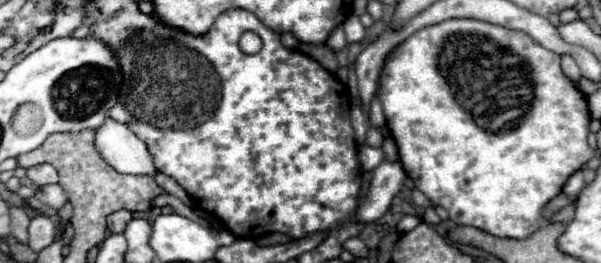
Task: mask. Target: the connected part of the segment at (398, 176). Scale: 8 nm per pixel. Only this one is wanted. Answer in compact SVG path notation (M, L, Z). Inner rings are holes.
M384 160L374 170L368 196L358 206L358 212L356 212L354 218L360 220L360 222L378 220L388 210L392 198L404 188L404 182L406 182L406 172L404 172L402 164L398 160L396 162Z

